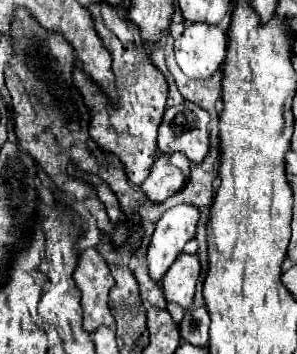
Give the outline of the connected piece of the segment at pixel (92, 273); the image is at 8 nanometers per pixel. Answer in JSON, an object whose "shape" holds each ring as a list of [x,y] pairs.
{"shape":[[[88,248],[80,254],[74,282],[82,298],[84,330],[92,334],[100,326],[114,328],[114,316],[108,308],[108,292],[114,286],[114,278],[96,248]]]}

